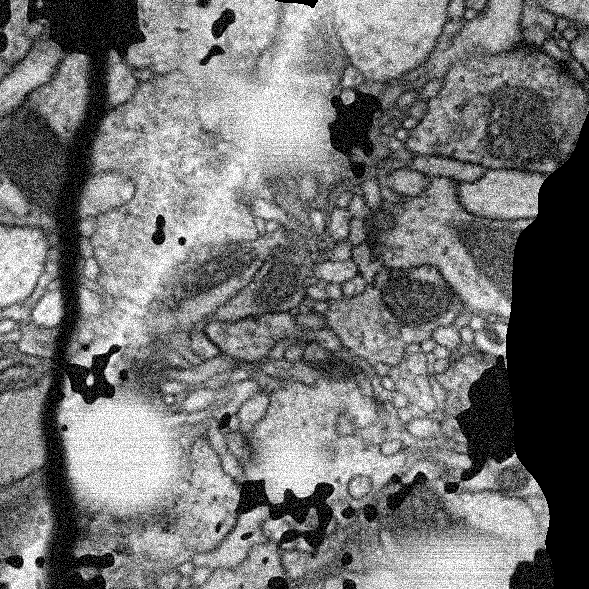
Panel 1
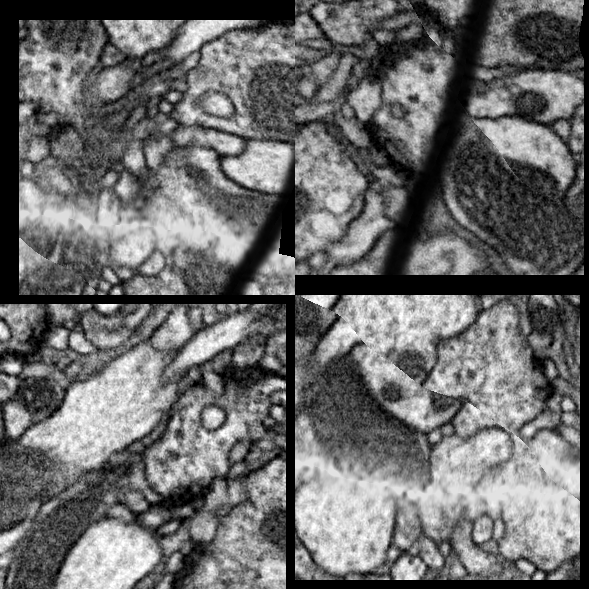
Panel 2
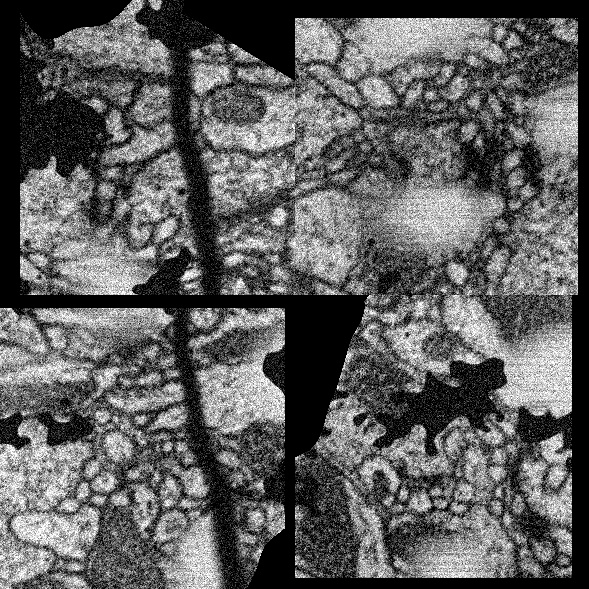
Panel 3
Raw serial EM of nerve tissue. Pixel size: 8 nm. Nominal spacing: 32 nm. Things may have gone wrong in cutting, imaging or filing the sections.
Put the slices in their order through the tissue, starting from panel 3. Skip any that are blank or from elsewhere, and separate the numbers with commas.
3, 1, 2

